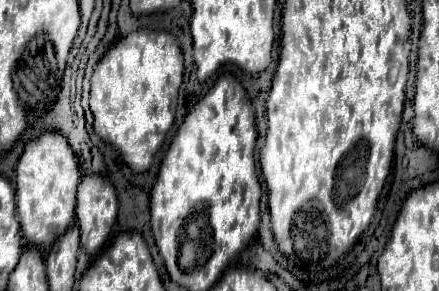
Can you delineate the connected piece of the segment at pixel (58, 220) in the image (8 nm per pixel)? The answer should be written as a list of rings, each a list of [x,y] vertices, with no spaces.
[[[44,132],[40,138],[30,140],[24,148],[24,154],[20,156],[20,162],[16,166],[16,210],[18,210],[18,220],[24,238],[28,240],[30,246],[38,250],[48,250],[58,236],[62,236],[70,224],[74,222],[74,208],[76,208],[76,188],[82,180],[78,160],[68,144],[68,140],[58,134],[58,132]]]

